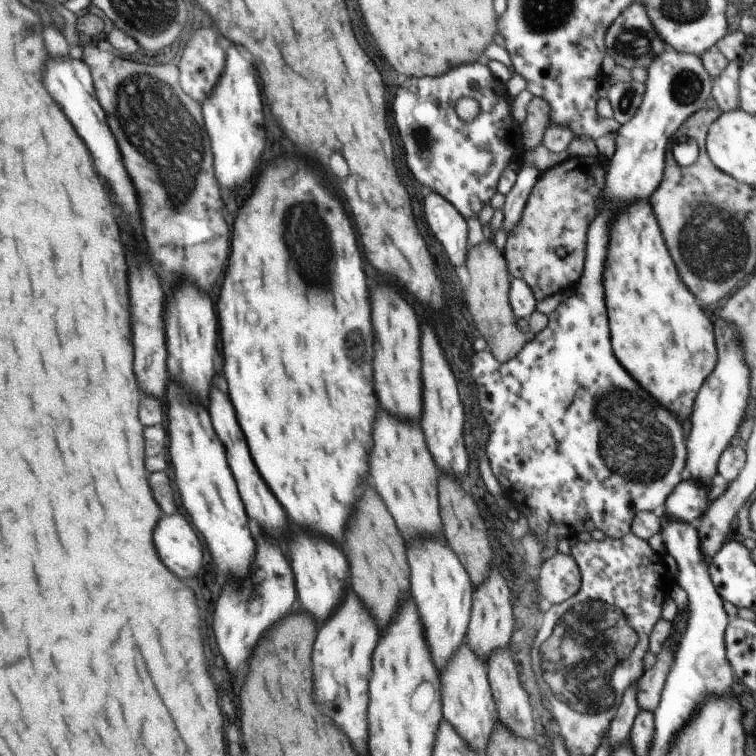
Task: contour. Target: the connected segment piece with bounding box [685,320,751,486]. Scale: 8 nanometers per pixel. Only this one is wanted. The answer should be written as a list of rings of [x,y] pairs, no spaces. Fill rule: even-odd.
[[[717,320],[713,324],[713,334],[715,348],[719,352],[717,364],[709,374],[707,382],[699,388],[693,414],[689,416],[689,440],[685,440],[685,448],[689,448],[689,460],[685,462],[687,478],[703,482],[705,486],[711,484],[711,478],[717,474],[717,462],[721,452],[729,446],[729,440],[737,436],[737,428],[745,418],[751,396],[751,370],[745,362],[745,352],[741,348],[741,336],[737,326],[727,320]]]

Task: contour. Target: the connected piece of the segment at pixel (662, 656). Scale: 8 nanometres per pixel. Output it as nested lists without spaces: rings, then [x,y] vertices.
[[[671,634],[665,640],[665,646],[661,648],[661,652],[655,656],[655,664],[651,666],[651,670],[645,670],[643,676],[637,680],[637,706],[641,708],[641,712],[655,712],[657,706],[661,704],[661,694],[665,688],[665,680],[669,676],[669,670],[673,666],[675,658],[673,658],[673,642],[671,642]]]

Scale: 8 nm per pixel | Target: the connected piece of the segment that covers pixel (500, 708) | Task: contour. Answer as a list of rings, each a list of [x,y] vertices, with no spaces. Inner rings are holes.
[[[497,650],[487,658],[487,676],[495,698],[499,722],[519,738],[533,738],[533,718],[509,650]]]

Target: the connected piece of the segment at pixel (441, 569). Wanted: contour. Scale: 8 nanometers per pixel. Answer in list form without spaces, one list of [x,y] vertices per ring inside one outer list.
[[[443,530],[437,540],[409,542],[409,568],[413,568],[413,600],[421,612],[421,624],[425,624],[425,638],[433,652],[433,664],[443,670],[461,648],[465,630],[469,630],[467,620],[471,620],[469,610],[473,610],[471,578],[457,552],[449,546]]]

